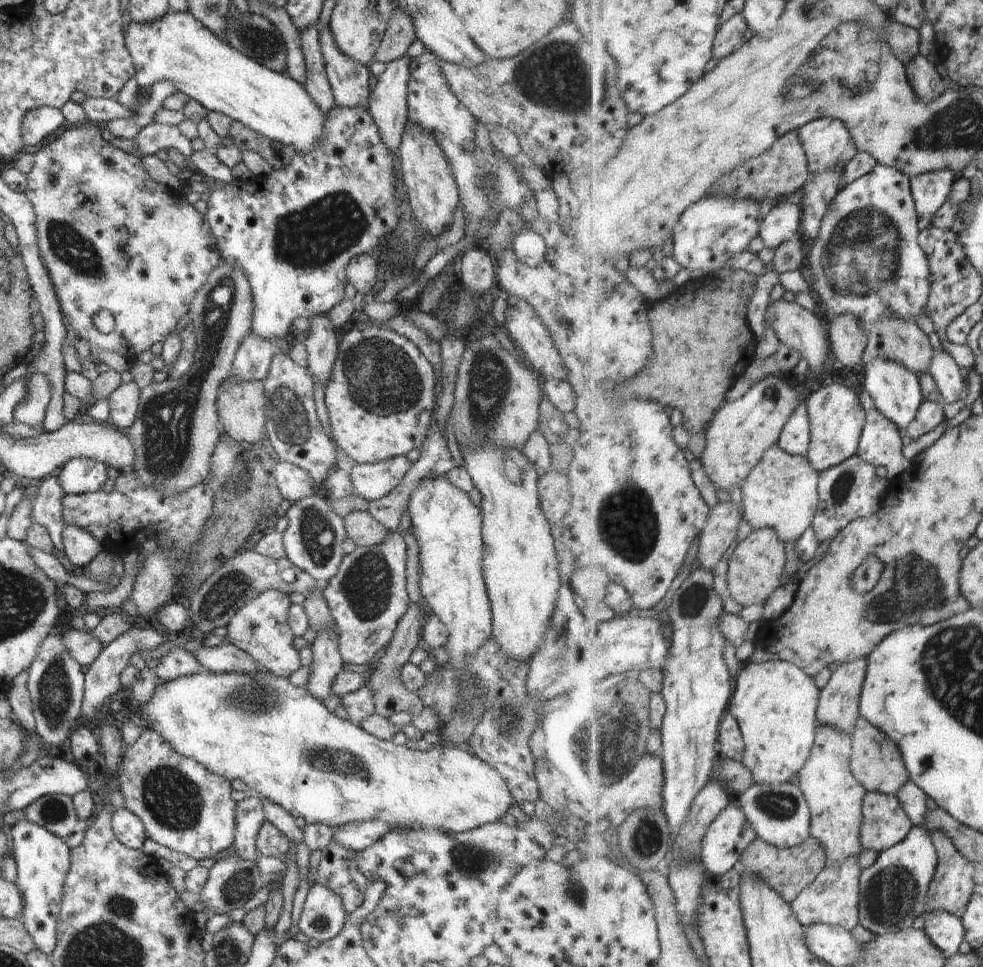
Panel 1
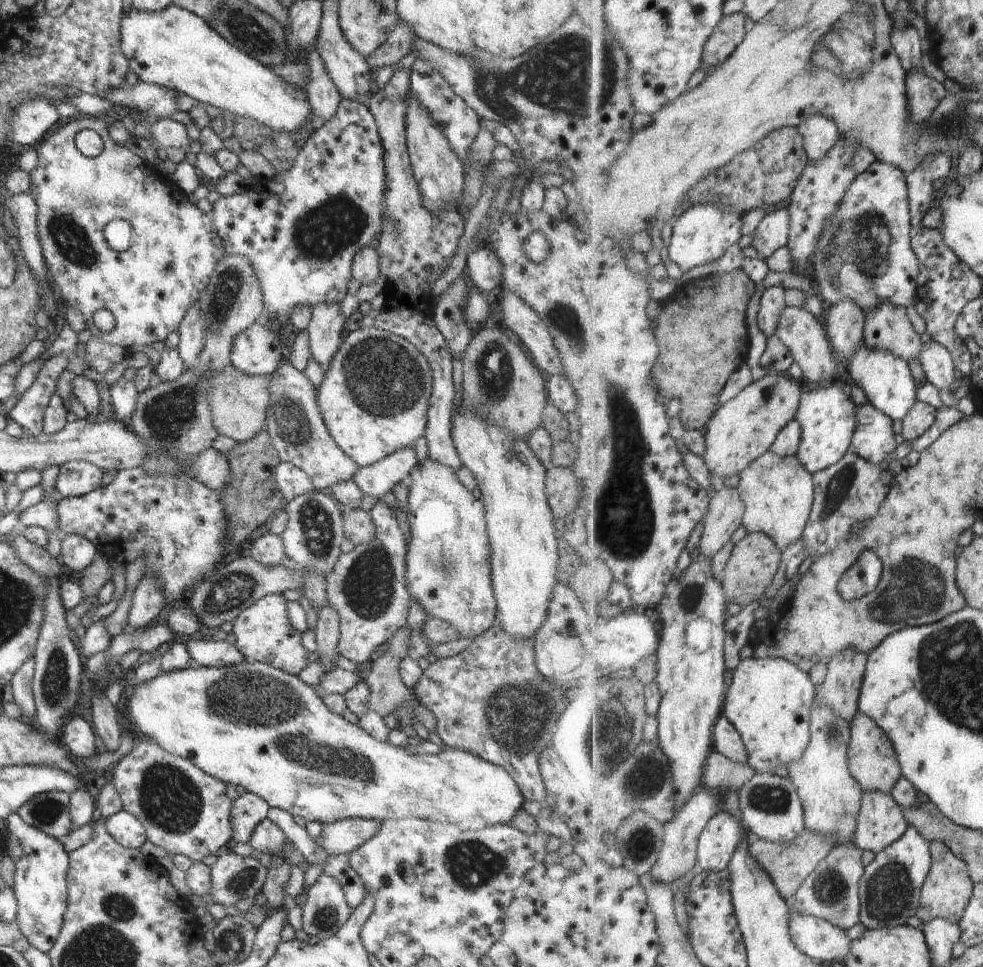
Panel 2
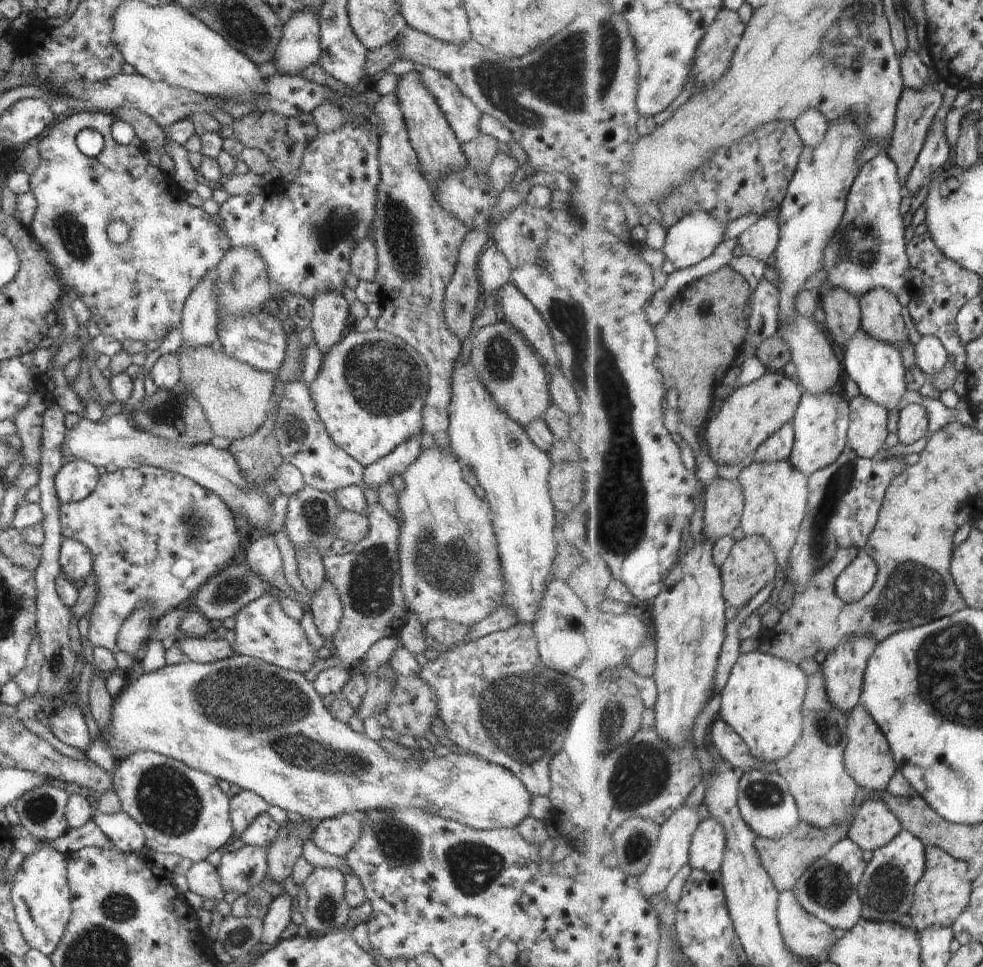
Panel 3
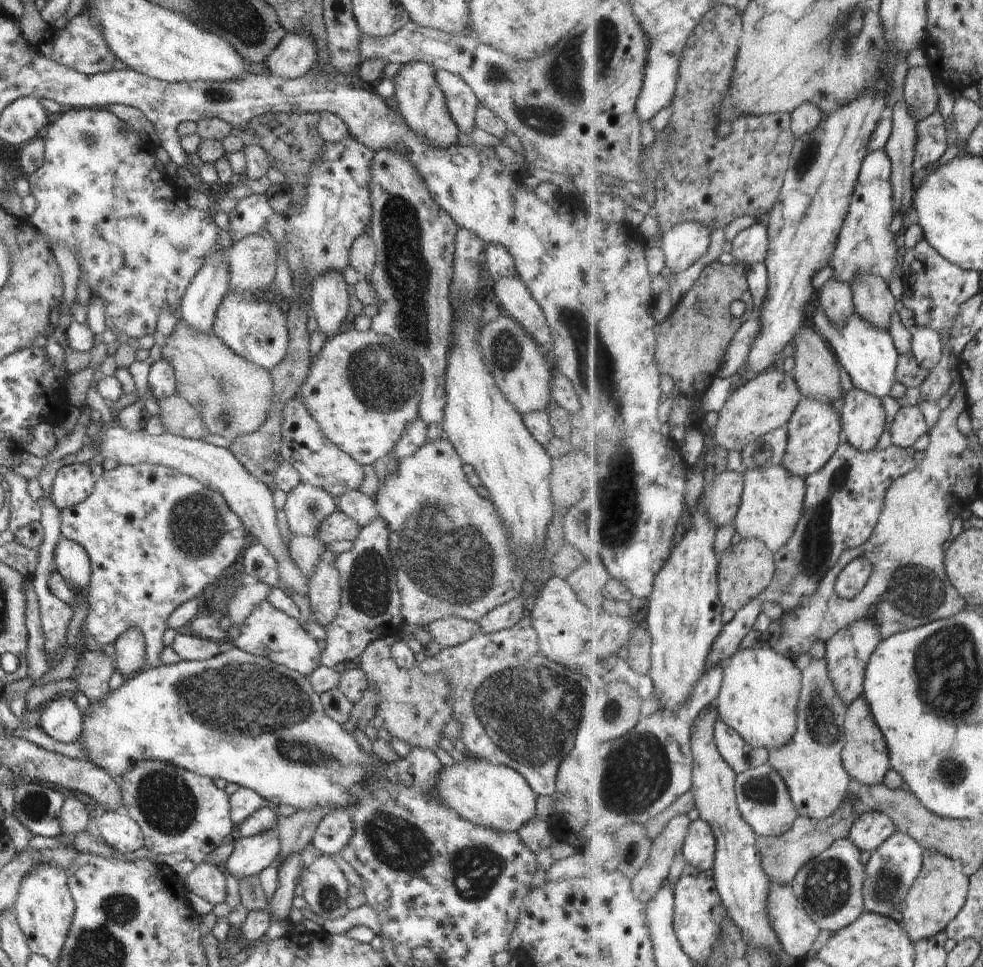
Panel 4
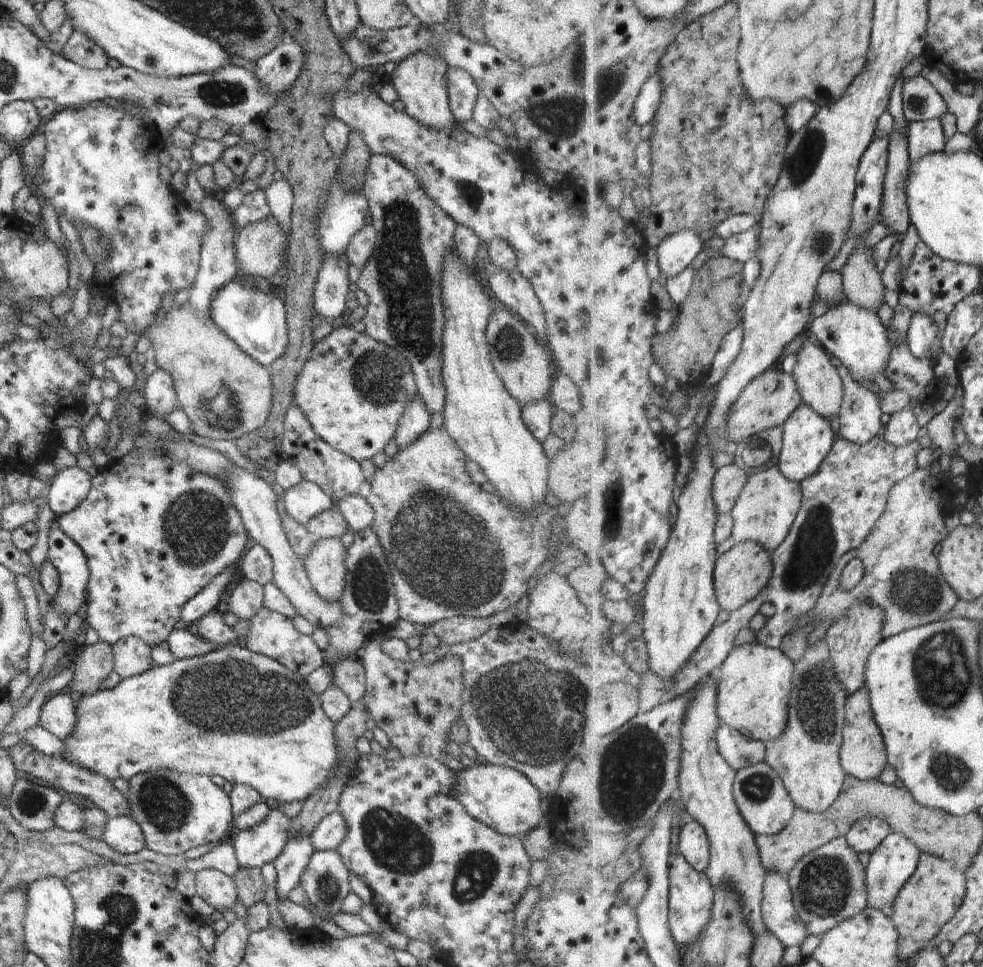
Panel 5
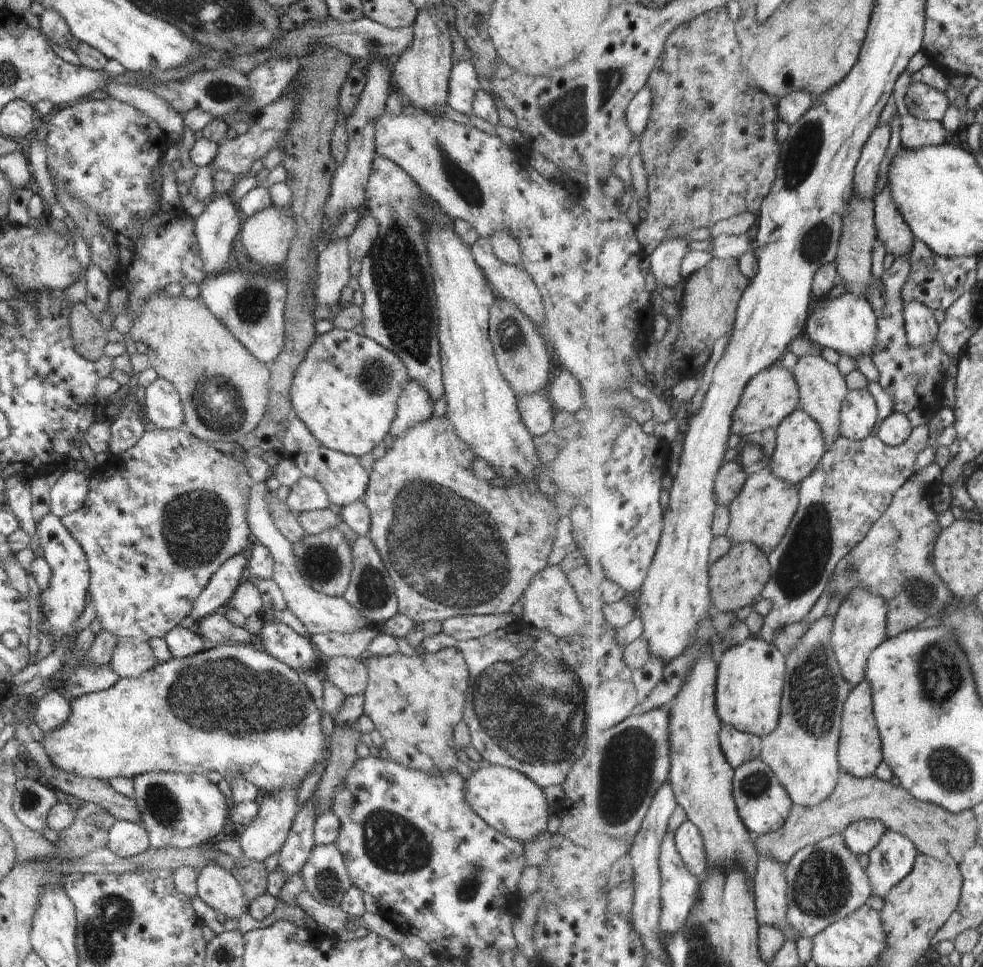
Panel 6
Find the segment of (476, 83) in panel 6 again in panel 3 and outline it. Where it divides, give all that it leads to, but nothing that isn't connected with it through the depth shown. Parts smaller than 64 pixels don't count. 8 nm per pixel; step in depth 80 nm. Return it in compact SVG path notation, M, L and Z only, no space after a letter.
M426 65L418 66L418 72L422 75L423 83L433 92L459 143L467 143L479 137L481 112L470 97L463 95L458 85L443 72Z

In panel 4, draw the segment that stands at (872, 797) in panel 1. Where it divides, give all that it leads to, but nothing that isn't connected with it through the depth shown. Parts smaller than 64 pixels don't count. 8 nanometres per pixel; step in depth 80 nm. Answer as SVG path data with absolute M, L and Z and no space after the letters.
M872 811L862 815L849 836L863 851L877 851L898 831L897 824L886 813Z

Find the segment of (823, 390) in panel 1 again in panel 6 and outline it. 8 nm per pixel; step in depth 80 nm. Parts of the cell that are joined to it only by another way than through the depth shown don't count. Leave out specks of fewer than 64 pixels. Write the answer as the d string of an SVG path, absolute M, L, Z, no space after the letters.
M802 407L794 411L777 431L777 447L767 465L778 478L800 486L814 474L828 452L825 433L821 429L821 424Z

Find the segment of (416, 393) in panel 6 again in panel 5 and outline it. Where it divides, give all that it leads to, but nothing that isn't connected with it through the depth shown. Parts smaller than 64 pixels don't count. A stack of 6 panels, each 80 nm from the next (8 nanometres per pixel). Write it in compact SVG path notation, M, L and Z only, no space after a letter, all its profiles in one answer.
M419 395L412 397L405 406L403 415L398 419L394 442L403 449L430 428L431 414Z

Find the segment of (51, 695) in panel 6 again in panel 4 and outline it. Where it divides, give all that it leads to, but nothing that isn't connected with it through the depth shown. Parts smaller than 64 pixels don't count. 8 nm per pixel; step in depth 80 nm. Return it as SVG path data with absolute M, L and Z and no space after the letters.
M58 695L41 708L39 726L54 740L61 743L76 743L83 731L83 714L72 696Z

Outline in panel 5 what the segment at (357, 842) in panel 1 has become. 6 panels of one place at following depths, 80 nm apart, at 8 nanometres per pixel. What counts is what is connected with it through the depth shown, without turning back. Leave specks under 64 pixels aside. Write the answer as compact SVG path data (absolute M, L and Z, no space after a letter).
M334 811L317 824L310 837L316 851L336 851L346 834L345 818L340 814L340 811Z

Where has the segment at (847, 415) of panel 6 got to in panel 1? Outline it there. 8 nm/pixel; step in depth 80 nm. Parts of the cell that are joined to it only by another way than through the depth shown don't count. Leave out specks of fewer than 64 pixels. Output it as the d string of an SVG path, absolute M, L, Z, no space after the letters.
M878 408L866 412L867 425L859 444L858 454L890 478L911 469L911 461L904 456L899 426L884 416Z

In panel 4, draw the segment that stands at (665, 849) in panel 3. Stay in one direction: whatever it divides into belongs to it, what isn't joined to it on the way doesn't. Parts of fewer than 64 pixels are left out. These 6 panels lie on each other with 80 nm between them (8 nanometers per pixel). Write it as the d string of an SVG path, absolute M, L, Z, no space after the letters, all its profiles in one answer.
M694 813L676 815L655 839L653 856L633 880L633 891L638 898L649 903L661 891L670 876L676 854L684 848Z

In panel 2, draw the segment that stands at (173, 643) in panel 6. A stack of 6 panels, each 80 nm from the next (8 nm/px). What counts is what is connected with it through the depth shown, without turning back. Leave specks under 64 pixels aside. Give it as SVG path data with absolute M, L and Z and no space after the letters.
M205 639L185 642L191 657L202 666L220 668L243 661L245 656L226 641L211 641Z

